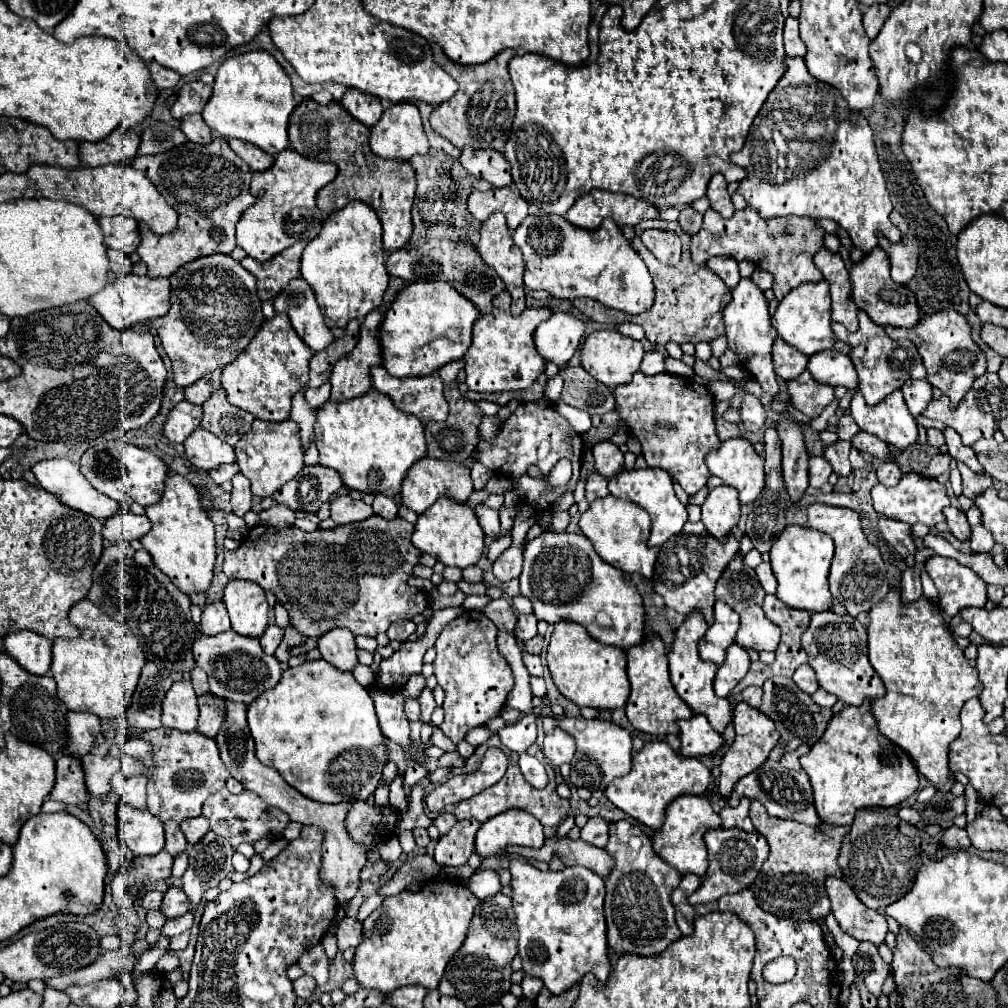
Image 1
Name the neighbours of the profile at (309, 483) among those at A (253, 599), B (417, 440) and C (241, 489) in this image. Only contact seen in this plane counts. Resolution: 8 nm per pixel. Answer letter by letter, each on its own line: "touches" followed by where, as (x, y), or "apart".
A: apart
B: touches (333, 469)
C: apart

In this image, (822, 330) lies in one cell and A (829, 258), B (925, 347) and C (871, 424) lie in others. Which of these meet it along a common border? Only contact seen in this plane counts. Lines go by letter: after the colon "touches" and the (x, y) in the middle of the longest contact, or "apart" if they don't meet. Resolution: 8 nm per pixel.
A: touches (830, 297)
B: apart
C: apart

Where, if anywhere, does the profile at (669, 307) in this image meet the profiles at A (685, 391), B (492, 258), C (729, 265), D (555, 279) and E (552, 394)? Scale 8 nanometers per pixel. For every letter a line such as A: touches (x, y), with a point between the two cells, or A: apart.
A: apart
B: apart
C: touches (718, 276)
D: touches (652, 282)
E: apart

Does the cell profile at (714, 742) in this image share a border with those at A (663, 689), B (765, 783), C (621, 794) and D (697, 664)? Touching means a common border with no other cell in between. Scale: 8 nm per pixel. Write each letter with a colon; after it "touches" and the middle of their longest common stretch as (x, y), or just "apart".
A: touches (682, 719)
B: apart
C: touches (687, 756)
D: touches (708, 721)

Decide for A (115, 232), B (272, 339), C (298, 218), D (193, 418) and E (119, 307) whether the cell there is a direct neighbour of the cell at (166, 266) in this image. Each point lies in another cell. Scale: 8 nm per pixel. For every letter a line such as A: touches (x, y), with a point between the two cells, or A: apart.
A: touches (140, 237)
B: apart
C: touches (246, 209)
D: apart
E: touches (156, 277)

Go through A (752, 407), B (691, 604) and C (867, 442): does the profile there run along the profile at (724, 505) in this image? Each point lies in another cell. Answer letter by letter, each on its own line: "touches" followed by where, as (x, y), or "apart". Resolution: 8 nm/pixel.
A: apart
B: touches (711, 534)
C: apart

